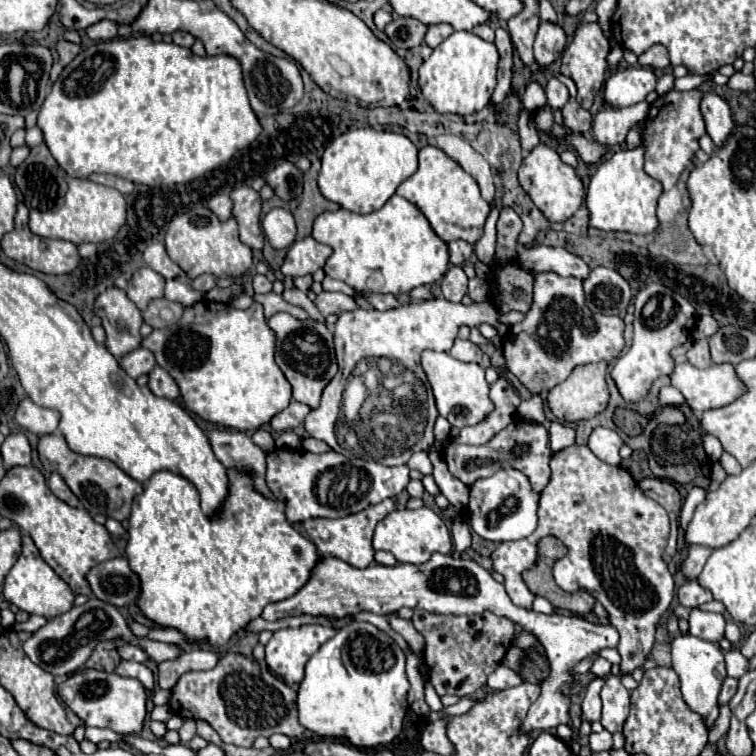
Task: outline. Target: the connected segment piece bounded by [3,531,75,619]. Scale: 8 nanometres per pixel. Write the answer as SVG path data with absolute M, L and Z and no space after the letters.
M23 533L23 551L17 559L17 563L11 567L11 571L7 573L5 577L5 583L3 583L3 597L17 605L21 611L27 611L27 613L35 613L35 615L43 615L47 619L53 619L57 615L63 615L65 611L69 611L73 607L73 601L75 601L75 595L73 591L69 589L69 585L43 561L39 549L35 547L33 539L25 533Z

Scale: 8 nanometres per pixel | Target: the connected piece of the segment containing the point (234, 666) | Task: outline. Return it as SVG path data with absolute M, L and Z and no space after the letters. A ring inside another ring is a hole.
M225 653L213 669L185 673L171 691L169 707L179 717L207 721L225 743L253 747L259 735L283 733L289 739L303 737L305 727L297 721L295 699L295 689L275 677L265 663L249 661L241 653Z

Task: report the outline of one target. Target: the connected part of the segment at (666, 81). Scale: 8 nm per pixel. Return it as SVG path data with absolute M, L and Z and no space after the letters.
M667 73L658 78L655 89L657 95L665 95L665 93L669 93L669 91L673 89L673 83L675 83L675 77L673 77L672 74Z

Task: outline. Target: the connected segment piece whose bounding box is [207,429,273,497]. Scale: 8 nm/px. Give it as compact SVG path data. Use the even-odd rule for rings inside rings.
M211 429L207 431L207 437L215 457L225 467L255 473L255 487L265 497L273 497L265 483L265 453L251 441L249 435L235 429Z

